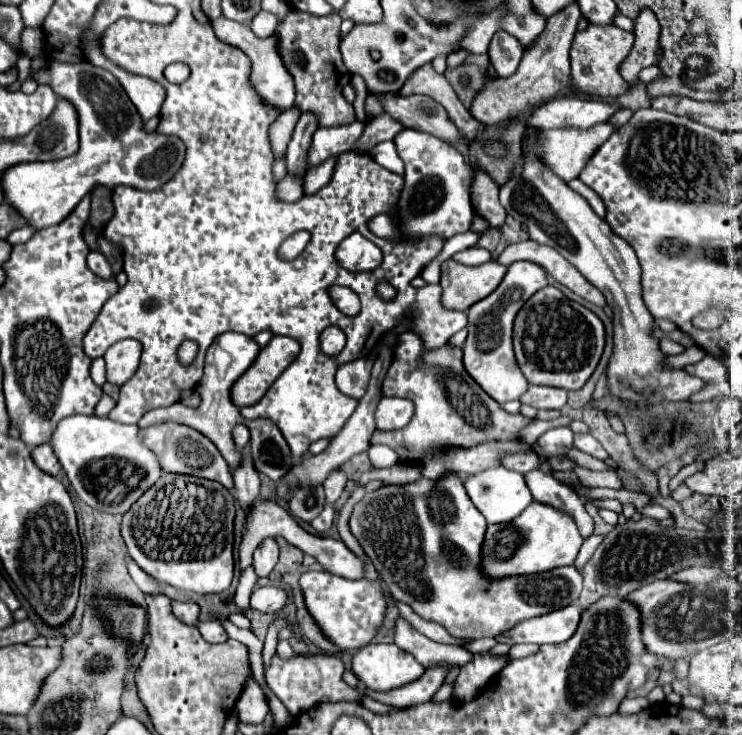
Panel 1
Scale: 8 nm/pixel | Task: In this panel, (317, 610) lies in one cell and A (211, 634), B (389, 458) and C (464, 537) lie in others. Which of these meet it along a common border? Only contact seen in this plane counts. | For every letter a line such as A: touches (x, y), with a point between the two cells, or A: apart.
A: apart
B: apart
C: touches (385, 585)

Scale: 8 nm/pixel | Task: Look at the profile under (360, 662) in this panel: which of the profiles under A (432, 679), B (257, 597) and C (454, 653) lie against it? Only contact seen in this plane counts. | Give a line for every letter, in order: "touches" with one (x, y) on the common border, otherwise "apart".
A: touches (395, 687)
B: apart
C: touches (410, 655)

